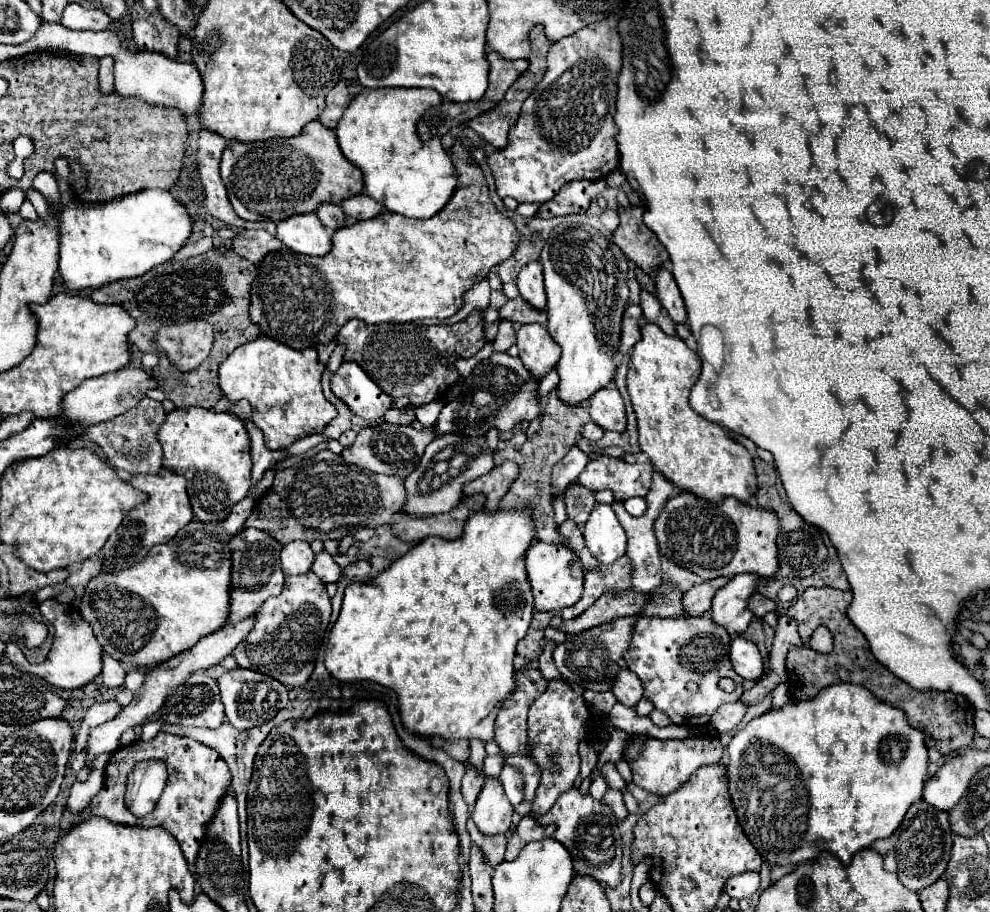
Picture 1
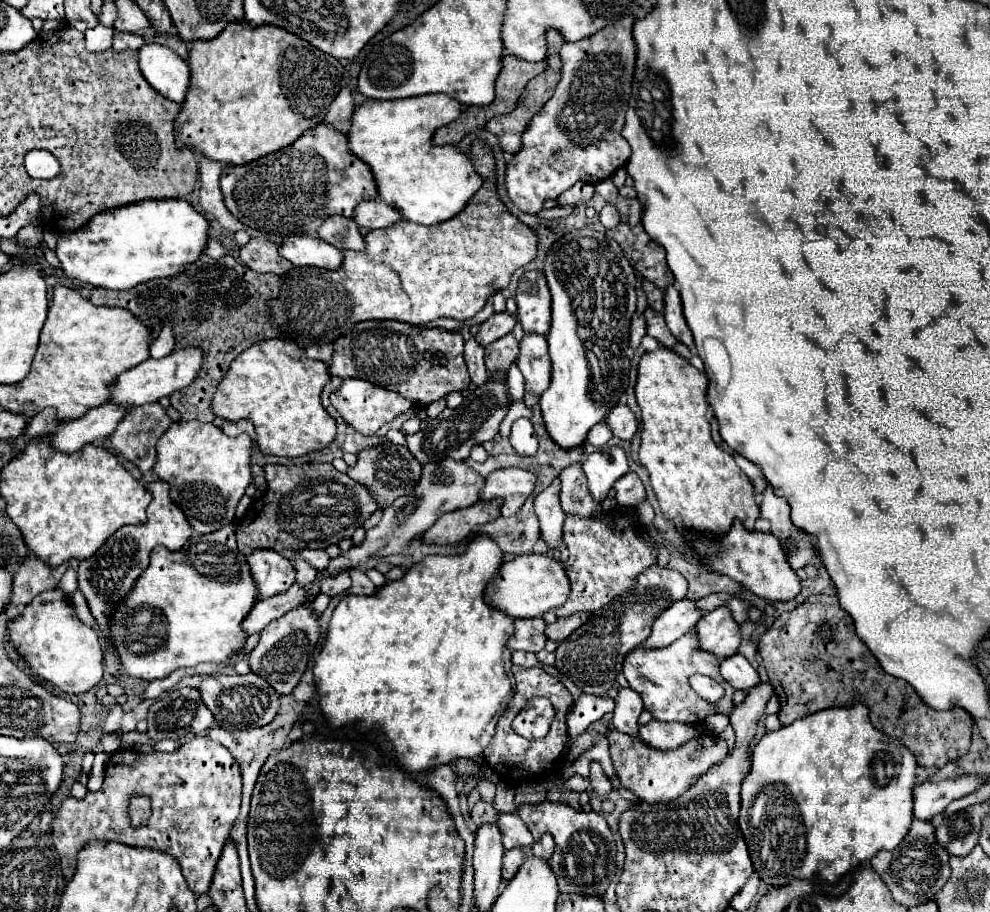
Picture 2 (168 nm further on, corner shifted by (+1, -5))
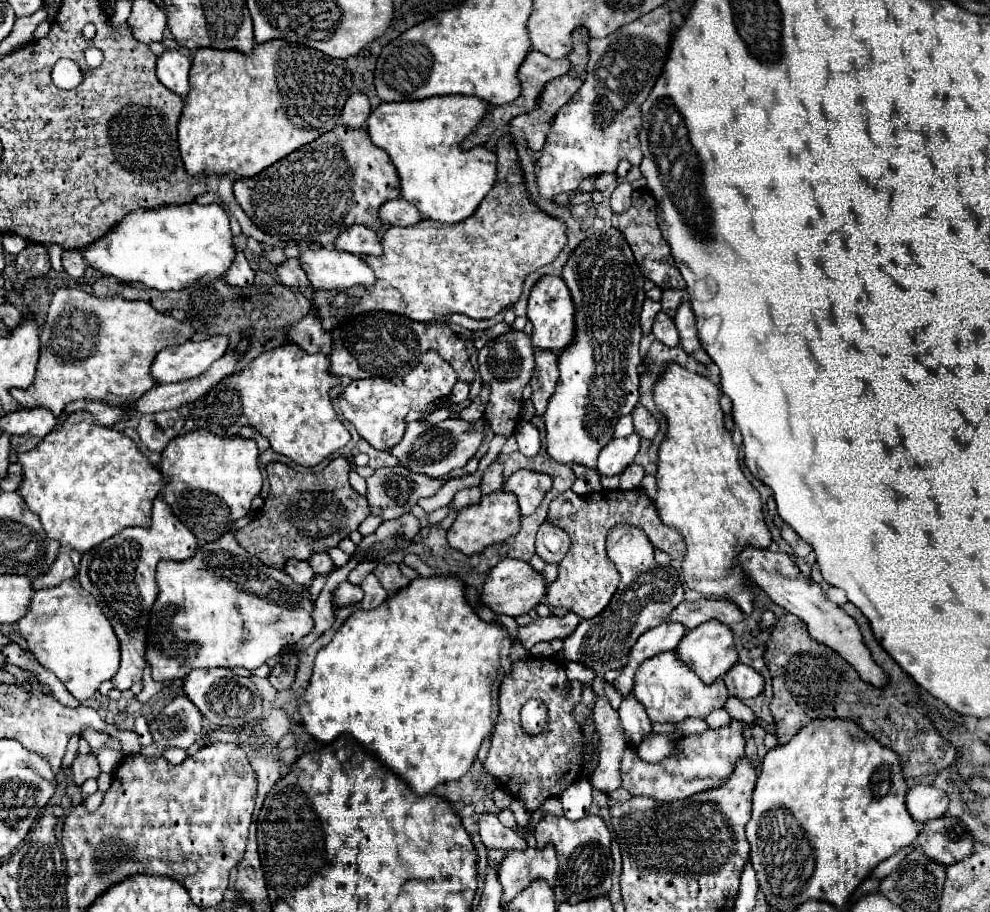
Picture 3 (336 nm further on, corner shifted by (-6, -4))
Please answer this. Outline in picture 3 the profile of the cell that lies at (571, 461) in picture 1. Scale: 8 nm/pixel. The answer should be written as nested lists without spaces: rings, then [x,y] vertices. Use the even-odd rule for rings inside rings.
[[[543,523],[537,533],[537,555],[545,563],[559,563],[569,551],[569,535],[561,533],[561,529]]]

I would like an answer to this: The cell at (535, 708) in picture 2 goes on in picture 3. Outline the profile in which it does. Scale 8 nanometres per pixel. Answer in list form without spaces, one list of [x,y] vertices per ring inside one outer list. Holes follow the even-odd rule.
[[[527,701],[521,709],[521,725],[531,735],[541,733],[547,725],[547,707],[541,701]]]

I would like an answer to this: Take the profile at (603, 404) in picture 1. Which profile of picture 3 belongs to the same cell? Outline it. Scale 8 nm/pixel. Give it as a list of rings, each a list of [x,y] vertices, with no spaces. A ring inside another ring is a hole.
[[[643,405],[635,407],[633,421],[635,421],[635,431],[643,439],[653,439],[657,435],[657,431],[659,431],[659,421]]]

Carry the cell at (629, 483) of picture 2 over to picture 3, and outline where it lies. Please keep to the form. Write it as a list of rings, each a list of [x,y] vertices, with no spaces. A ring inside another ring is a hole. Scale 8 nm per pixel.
[[[631,463],[619,477],[621,477],[621,489],[637,489],[641,485],[641,479],[643,479],[645,471],[641,465],[637,463]]]

